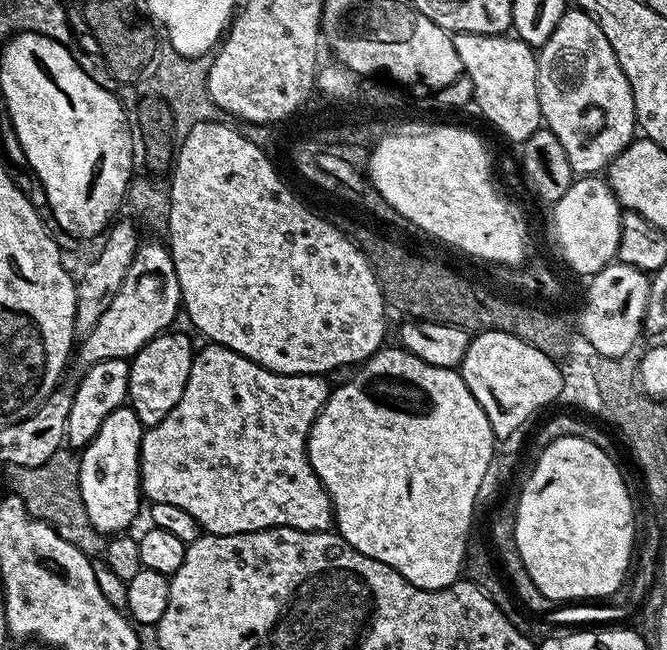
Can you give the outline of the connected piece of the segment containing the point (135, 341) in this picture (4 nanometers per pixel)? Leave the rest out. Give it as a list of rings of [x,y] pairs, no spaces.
[[[141,243],[140,248],[136,251],[136,261],[130,266],[118,294],[114,294],[114,302],[110,302],[106,314],[102,314],[102,318],[98,318],[98,326],[94,326],[94,330],[90,330],[90,334],[79,341],[78,356],[80,352],[81,362],[84,363],[84,366],[91,366],[97,364],[99,360],[128,360],[135,356],[143,344],[149,344],[161,332],[169,331],[175,325],[172,323],[176,320],[176,311],[179,313],[181,308],[178,274],[174,270],[171,252],[163,243]]]

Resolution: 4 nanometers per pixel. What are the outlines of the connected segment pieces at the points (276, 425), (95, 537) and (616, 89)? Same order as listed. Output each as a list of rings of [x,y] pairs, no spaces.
[[[211,342],[203,345],[205,348],[195,353],[190,366],[190,378],[186,382],[186,390],[182,390],[182,398],[178,398],[178,406],[162,418],[153,428],[147,429],[140,439],[140,490],[145,497],[149,496],[152,504],[170,502],[170,506],[179,506],[191,514],[205,533],[213,536],[229,536],[230,534],[242,534],[243,532],[257,532],[263,528],[293,528],[303,532],[326,532],[333,527],[332,500],[328,497],[328,491],[322,486],[318,474],[308,461],[308,431],[312,429],[312,423],[318,418],[318,414],[324,409],[324,403],[328,401],[330,384],[320,374],[311,376],[285,376],[283,372],[272,372],[268,368],[255,364],[250,358],[238,354],[229,348],[223,348],[220,344]]]
[[[63,448],[50,456],[49,461],[36,467],[17,466],[14,463],[3,465],[11,491],[21,498],[27,512],[36,520],[46,521],[59,534],[60,538],[77,546],[90,558],[103,555],[105,537],[94,530],[90,522],[86,504],[82,501],[80,486],[80,456],[70,448]]]
[[[569,7],[554,34],[538,50],[536,81],[541,121],[562,142],[573,173],[580,176],[603,173],[637,135],[630,82],[626,82],[626,74],[618,66],[602,26],[581,8]]]

